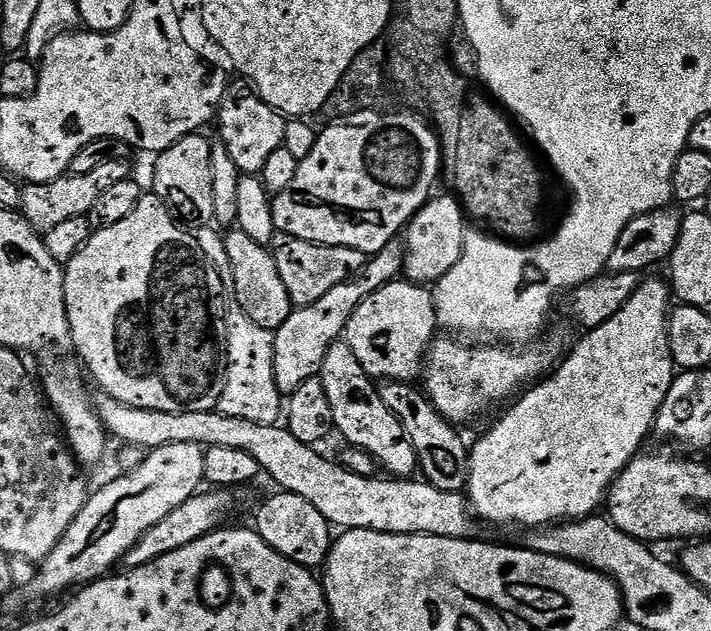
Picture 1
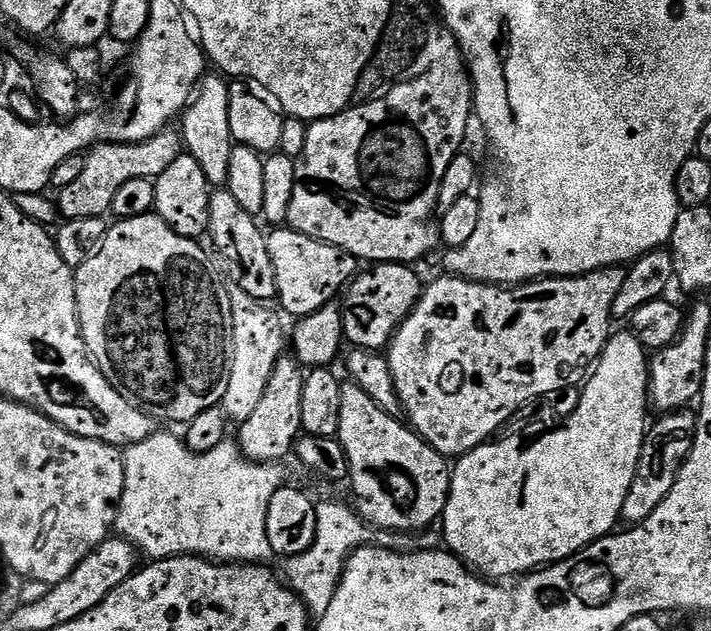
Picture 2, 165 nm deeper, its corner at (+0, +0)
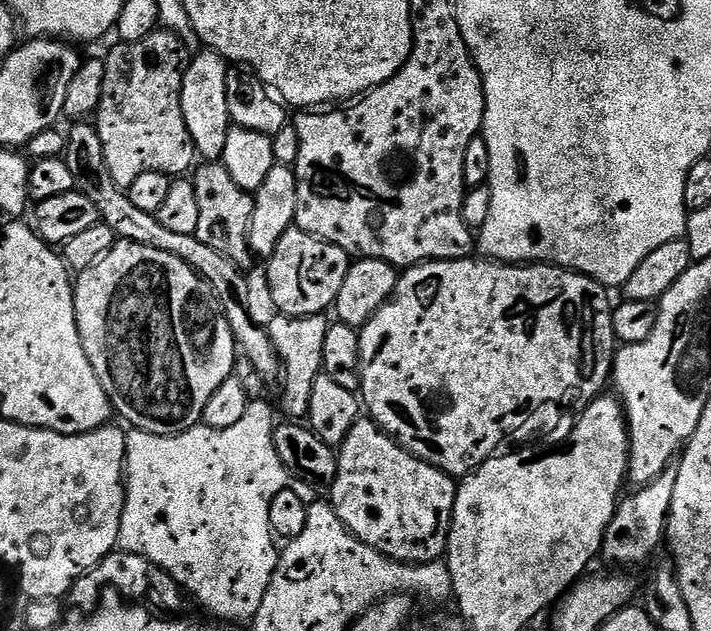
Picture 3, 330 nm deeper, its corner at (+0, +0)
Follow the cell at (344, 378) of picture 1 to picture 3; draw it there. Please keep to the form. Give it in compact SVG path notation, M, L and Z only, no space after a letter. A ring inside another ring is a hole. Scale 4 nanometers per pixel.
M371 418L356 421L338 455L338 478L330 489L330 503L359 540L407 564L429 564L447 553L458 487L453 477L411 456Z

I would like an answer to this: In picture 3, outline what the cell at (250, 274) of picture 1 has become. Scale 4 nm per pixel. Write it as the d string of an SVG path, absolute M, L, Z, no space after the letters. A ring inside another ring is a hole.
M223 162L201 163L195 169L191 182L198 194L198 230L195 235L198 242L206 242L206 246L230 258L237 268L248 270L254 263L252 247L248 241L256 205L253 193L242 190L242 186L238 186L238 182L230 178L230 170L226 170Z

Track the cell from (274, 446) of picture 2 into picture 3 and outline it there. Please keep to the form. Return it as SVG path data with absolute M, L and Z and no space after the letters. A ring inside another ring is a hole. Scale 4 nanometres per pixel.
M273 315L273 320L266 324L268 336L274 342L274 350L280 356L282 365L282 381L284 380L284 412L288 418L307 417L310 406L310 386L314 378L322 374L324 363L322 362L322 346L326 343L326 330L330 323L327 315L319 316L281 316Z

